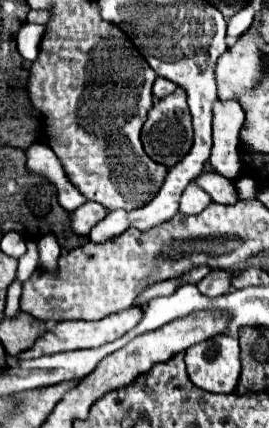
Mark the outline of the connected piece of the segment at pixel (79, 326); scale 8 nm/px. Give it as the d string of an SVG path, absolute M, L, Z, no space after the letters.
M130 307L124 311L118 311L106 319L100 321L60 321L56 323L42 339L38 339L38 343L34 343L34 347L26 353L22 353L18 359L32 359L32 357L40 357L42 355L52 355L52 353L62 353L62 351L74 351L74 349L90 349L90 347L100 347L104 343L116 341L118 337L126 335L130 329L134 329L140 321L142 321L142 309L140 307Z

